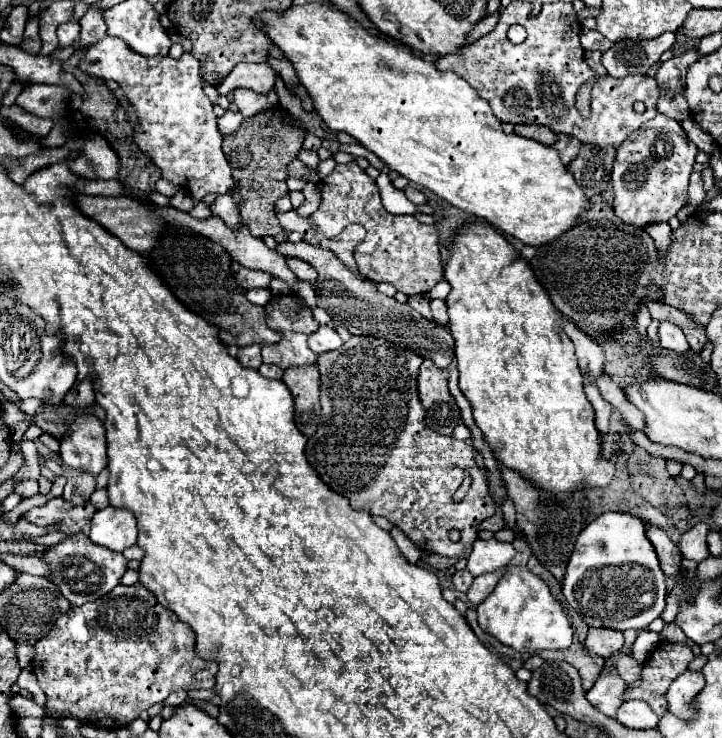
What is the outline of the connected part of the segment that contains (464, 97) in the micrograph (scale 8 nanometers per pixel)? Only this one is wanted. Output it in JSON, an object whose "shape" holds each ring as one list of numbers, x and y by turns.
{"shape":[[292,3,284,11,260,11,254,15,254,25,268,35,292,63,300,85,306,87,312,99,314,111,330,131,352,135,392,171,430,189,454,207,488,221,524,245,540,247,556,239,578,225,580,215,592,207,568,167,562,165,554,147,516,133,506,135,502,123,490,111,490,105,476,95,470,83,452,71,438,71,434,63,386,41,374,29,366,29,336,5]]}

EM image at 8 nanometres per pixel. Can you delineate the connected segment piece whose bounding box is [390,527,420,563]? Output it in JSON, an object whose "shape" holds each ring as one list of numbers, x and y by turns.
{"shape":[[392,527,392,531,390,531,390,535,392,535,392,539,396,541,396,545,400,547,400,551,402,551,402,555,410,561,410,563,416,563,418,559,420,559,420,549,398,529,398,527]]}

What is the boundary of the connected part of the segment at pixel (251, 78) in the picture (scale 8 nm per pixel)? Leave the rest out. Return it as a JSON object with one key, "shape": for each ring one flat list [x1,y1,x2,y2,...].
{"shape":[[240,63,218,85,218,95,228,95,236,87,244,87,244,89,250,89,254,93,266,95,274,87,274,71,272,71,272,67,268,67,268,63,260,63,260,65]]}

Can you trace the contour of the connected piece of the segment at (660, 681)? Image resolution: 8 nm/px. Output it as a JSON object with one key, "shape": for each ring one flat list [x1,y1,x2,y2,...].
{"shape":[[662,641,656,651,650,653,648,661,642,667,642,685,628,689,624,699,642,699,646,701,652,711,662,717,668,711,666,691,670,683,686,671,690,661,694,659,692,649,684,643,666,643]]}

